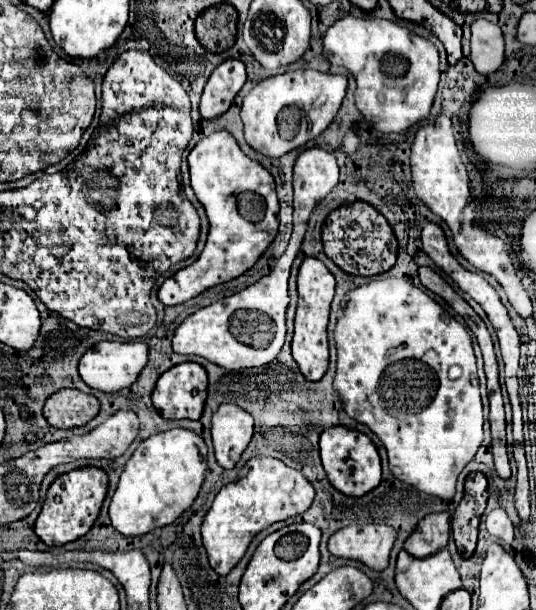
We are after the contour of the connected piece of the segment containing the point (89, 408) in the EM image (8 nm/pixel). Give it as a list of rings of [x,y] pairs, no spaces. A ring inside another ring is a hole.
[[[59,390],[47,398],[43,414],[55,428],[85,426],[99,414],[99,400],[81,390]]]

